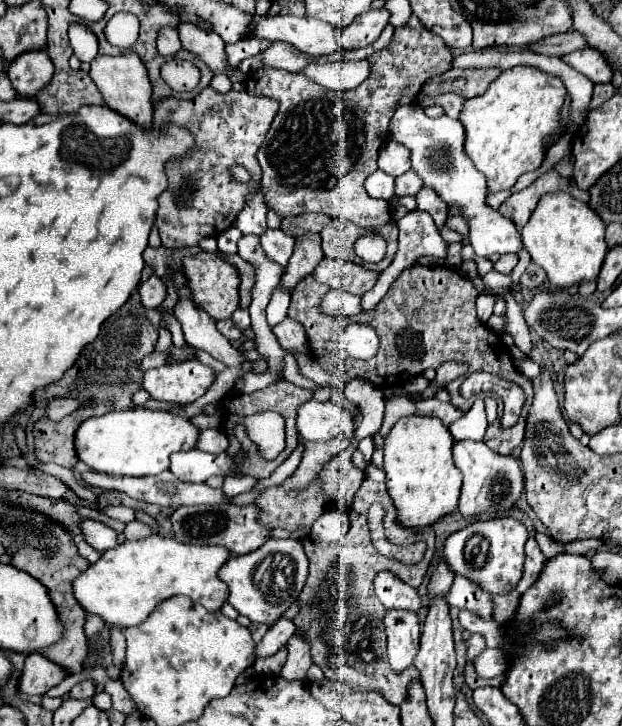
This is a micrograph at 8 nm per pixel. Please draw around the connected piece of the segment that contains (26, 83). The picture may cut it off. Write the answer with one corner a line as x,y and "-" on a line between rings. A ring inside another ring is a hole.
30,50
28,54
20,54
8,70
14,90
20,96
32,98
42,86
46,86
52,78
54,66
46,54
46,50

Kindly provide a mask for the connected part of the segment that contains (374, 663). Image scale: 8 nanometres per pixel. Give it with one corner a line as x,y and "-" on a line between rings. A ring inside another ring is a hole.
364,478
350,510
350,532
344,540
322,544
320,540
312,542
312,538
302,538
306,556
310,560
310,574
300,594
300,614
294,618
294,622
298,630
302,630
312,642
312,660
316,666
322,668
328,680
346,682
350,688
356,690
374,690
382,694
390,704
398,706
404,700
406,686
410,684
410,680
420,678
420,672
416,668
406,668
402,674
394,674
394,670
390,670
390,664
386,662
386,634
382,626
386,608
376,600
372,582
378,570
392,570
400,580
412,580
414,586
420,586
434,556
434,530
430,526
426,526
426,530
414,532
402,530
394,522
394,518
398,518
398,514
394,510
386,484
-
384,528
388,538
424,538
428,548
424,542
414,542
412,546
394,544
384,536

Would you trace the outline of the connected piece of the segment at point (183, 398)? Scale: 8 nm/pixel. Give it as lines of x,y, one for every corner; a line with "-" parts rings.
198,358
164,364
144,372
142,386
154,400
192,404
214,382
216,370

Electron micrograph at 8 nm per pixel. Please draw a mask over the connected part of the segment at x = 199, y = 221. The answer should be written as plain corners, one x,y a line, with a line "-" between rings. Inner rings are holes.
204,88
192,100
166,98
154,106
156,126
174,122
188,128
196,138
196,152
192,156
166,166
170,186
166,194
160,196
156,220
164,248
196,246
202,238
218,236
234,224
234,218
244,206
244,194
248,192
248,186
236,182
230,170
232,166
244,166
254,182
260,180
262,172
256,152
268,134
276,112
278,102
272,98
256,98
244,90
218,94
212,88

